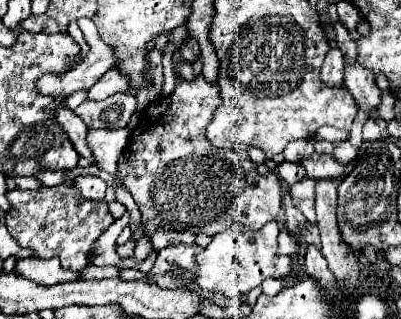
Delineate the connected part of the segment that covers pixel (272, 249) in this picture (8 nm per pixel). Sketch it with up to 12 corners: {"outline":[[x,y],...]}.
{"outline":[[277,223],[231,225],[197,257],[195,283],[237,301],[287,277]]}

